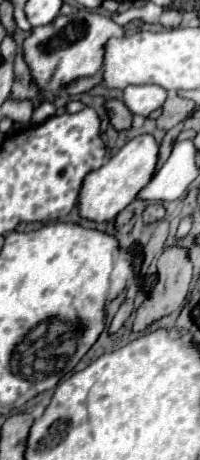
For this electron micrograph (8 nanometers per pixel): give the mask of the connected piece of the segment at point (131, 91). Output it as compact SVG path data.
M130 85L124 89L126 107L142 117L160 109L166 101L166 91L158 85Z

